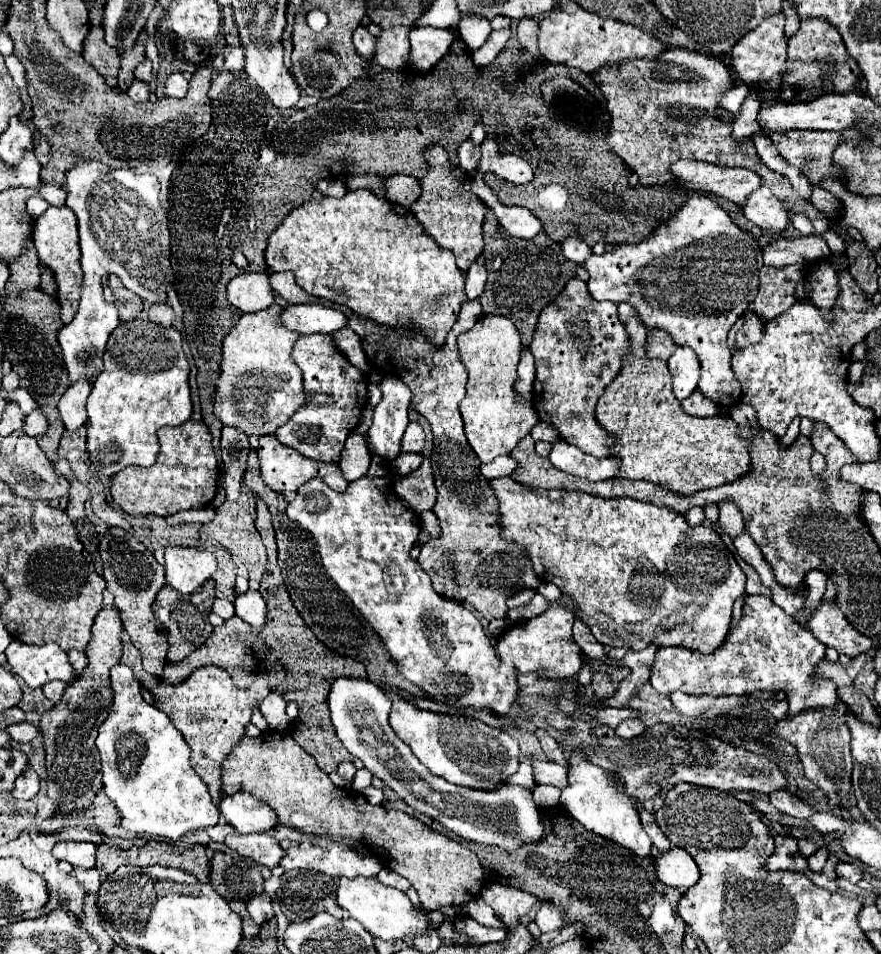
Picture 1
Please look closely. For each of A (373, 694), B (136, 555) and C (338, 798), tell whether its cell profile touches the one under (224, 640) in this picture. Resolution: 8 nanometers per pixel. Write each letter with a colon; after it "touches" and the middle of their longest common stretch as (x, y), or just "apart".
A: touches (330, 711)
B: touches (163, 670)
C: touches (307, 753)

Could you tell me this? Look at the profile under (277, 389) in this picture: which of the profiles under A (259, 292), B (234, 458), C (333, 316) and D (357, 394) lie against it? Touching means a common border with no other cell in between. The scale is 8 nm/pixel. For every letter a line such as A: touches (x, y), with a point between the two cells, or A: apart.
A: touches (259, 310)
B: touches (239, 430)
C: touches (285, 326)
D: touches (303, 385)

